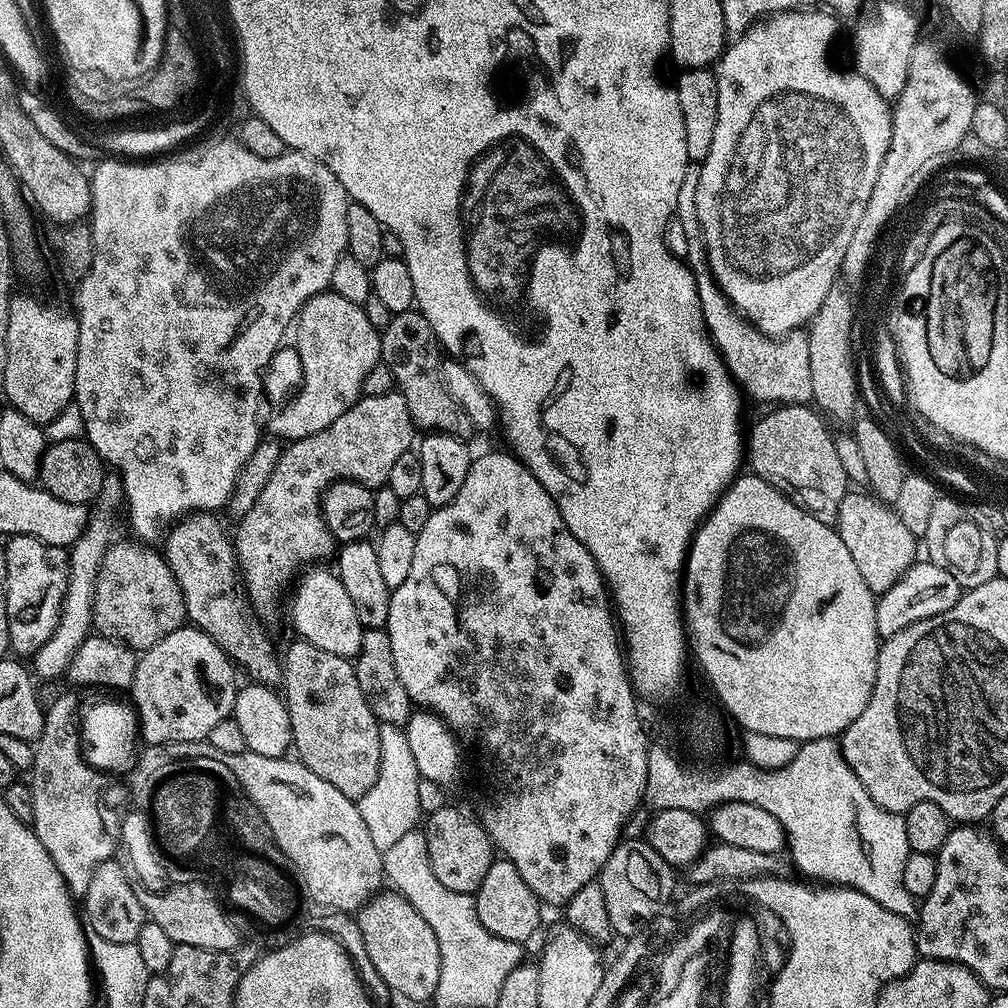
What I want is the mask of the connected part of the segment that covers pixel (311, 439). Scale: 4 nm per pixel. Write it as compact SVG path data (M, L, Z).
M393 390L386 394L361 395L350 406L350 410L334 418L334 422L330 422L326 430L318 430L318 434L291 441L281 451L278 466L274 466L274 474L270 474L270 482L266 482L262 494L258 494L258 502L254 502L250 511L239 517L240 529L236 536L234 532L234 547L242 583L257 613L274 611L276 599L288 579L291 581L305 566L324 562L328 555L333 555L334 537L332 531L324 525L324 515L320 512L320 501L328 487L336 480L357 480L362 486L373 490L385 487L394 461L413 447L412 432L414 433L414 425L410 410L406 410L406 398Z

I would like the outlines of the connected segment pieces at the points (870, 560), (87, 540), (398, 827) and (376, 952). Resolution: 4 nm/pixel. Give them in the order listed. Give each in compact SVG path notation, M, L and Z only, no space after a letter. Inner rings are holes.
M850 490L844 495L834 527L842 542L846 542L846 550L850 550L850 558L854 558L866 586L870 586L874 594L890 590L890 586L917 563L918 537L906 530L902 518L898 518L896 511L885 501L876 499L867 491Z
M108 472L102 482L102 490L94 502L88 518L88 524L83 533L70 546L68 552L68 589L64 595L64 605L60 608L60 621L50 638L42 642L42 646L30 657L30 668L37 677L44 680L56 680L67 673L70 662L82 646L82 642L93 631L92 603L94 602L94 586L98 582L98 570L102 566L102 558L108 545L113 543L112 524L118 508L123 505L124 491L121 476Z
M381 724L378 778L374 778L374 786L370 786L370 790L366 790L366 794L362 794L358 801L362 822L366 822L370 839L374 841L374 846L378 846L380 853L394 846L394 842L398 842L403 835L417 831L422 820L418 802L418 786L421 779L404 728L393 724Z
M381 890L368 897L368 901L355 913L354 919L360 931L359 943L366 954L370 954L374 970L382 974L388 989L399 999L401 996L412 1004L431 1001L438 990L440 955L438 938L434 938L434 930L426 926L422 914L418 914L418 910L414 910L414 906L410 906L410 902L406 902L399 892Z

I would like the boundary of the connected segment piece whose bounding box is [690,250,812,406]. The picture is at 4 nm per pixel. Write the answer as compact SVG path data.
M697 251L696 261L691 261L692 276L696 279L696 289L698 290L698 302L702 306L702 318L704 325L708 327L708 334L716 345L717 352L724 359L724 365L728 368L728 373L736 382L736 387L740 389L745 397L752 400L761 400L764 406L783 406L785 404L808 404L812 400L812 387L810 386L810 342L807 331L797 330L787 332L785 336L767 336L765 332L759 330L750 323L746 317L741 316L738 309L726 298L723 290L716 285L716 280L710 270L707 252Z

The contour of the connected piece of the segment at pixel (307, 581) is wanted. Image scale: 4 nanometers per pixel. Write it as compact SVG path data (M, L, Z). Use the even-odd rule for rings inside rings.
M312 566L295 581L295 584L292 605L288 608L295 635L318 646L318 650L330 650L330 654L354 658L360 649L365 629L358 622L354 602L350 602L350 594L346 594L346 586L342 586L339 576L335 571L328 569L327 572L324 566Z

